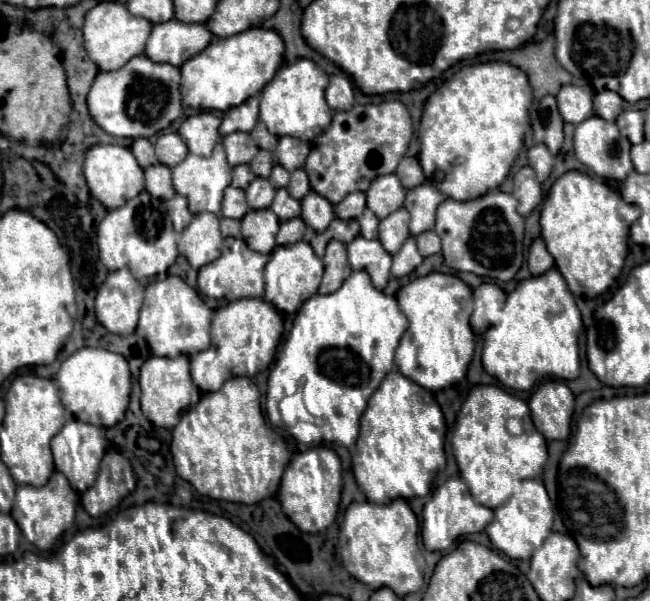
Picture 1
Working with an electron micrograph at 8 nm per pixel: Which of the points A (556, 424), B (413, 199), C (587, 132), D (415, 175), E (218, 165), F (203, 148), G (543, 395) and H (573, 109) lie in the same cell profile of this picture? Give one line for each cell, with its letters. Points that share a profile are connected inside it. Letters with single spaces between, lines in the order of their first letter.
A G
B
C
D
E
F
H

